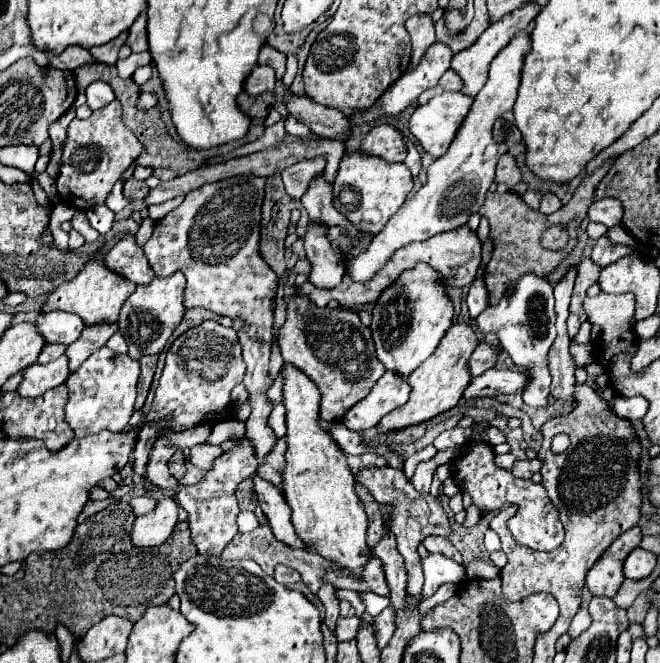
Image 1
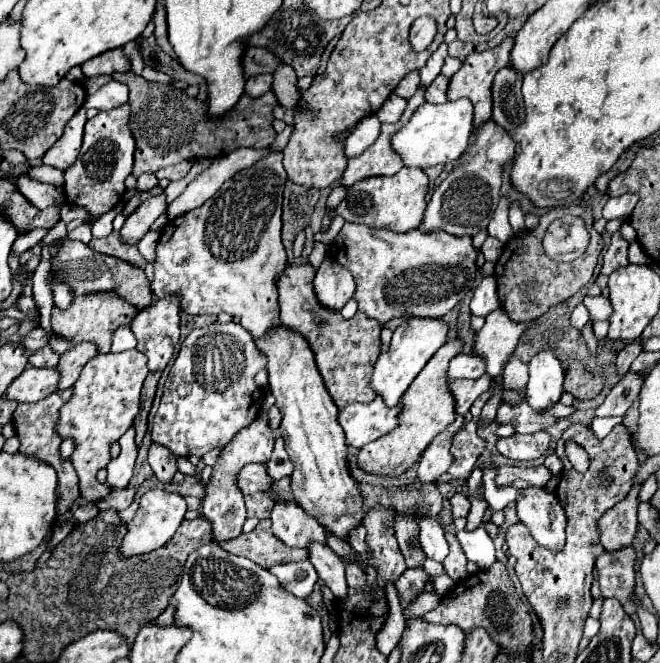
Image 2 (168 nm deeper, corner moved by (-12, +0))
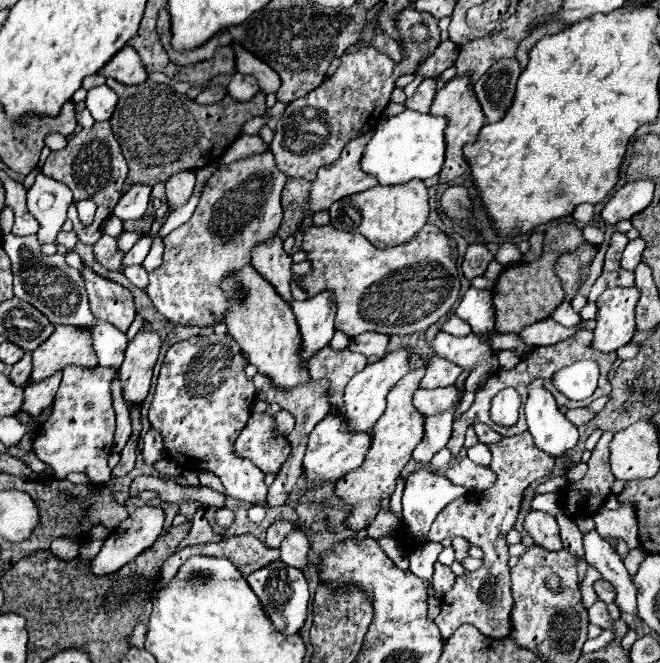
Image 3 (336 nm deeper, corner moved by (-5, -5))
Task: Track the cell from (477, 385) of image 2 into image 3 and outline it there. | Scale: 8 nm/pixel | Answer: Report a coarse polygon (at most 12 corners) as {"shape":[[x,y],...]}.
{"shape":[[455,386],[423,390],[413,396],[421,414],[435,416],[455,408],[465,390]]}

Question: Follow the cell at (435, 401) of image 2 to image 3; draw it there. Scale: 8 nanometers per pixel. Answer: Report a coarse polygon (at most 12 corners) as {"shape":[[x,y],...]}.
{"shape":[[425,366],[387,396],[365,462],[337,480],[353,510],[349,526],[367,528],[381,500],[421,442],[413,408]]}

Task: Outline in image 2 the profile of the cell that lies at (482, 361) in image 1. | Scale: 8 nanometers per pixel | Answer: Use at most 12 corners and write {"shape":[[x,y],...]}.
{"shape":[[468,353],[456,355],[446,375],[450,379],[476,379],[484,363]]}

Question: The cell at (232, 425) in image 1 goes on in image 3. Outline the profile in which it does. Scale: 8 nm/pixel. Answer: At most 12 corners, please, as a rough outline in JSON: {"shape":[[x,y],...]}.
{"shape":[[201,509],[194,514],[191,530],[176,552],[185,546],[218,542],[225,534],[213,533]]}

